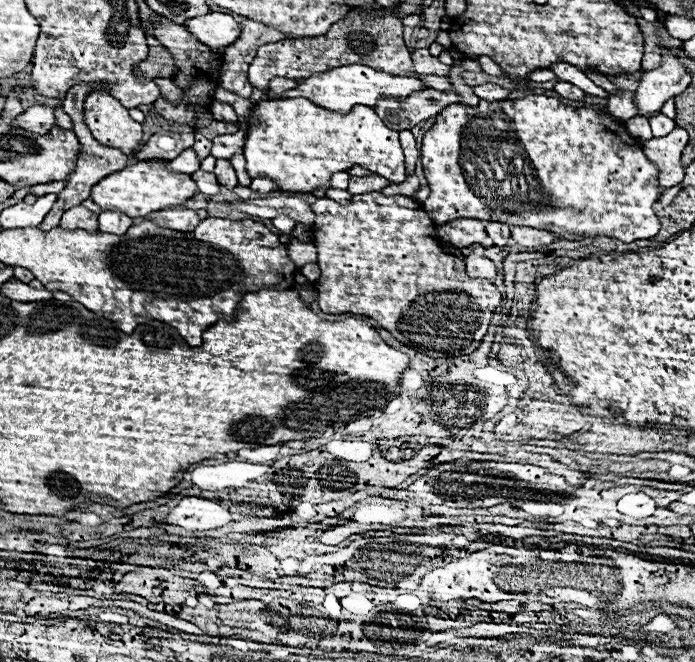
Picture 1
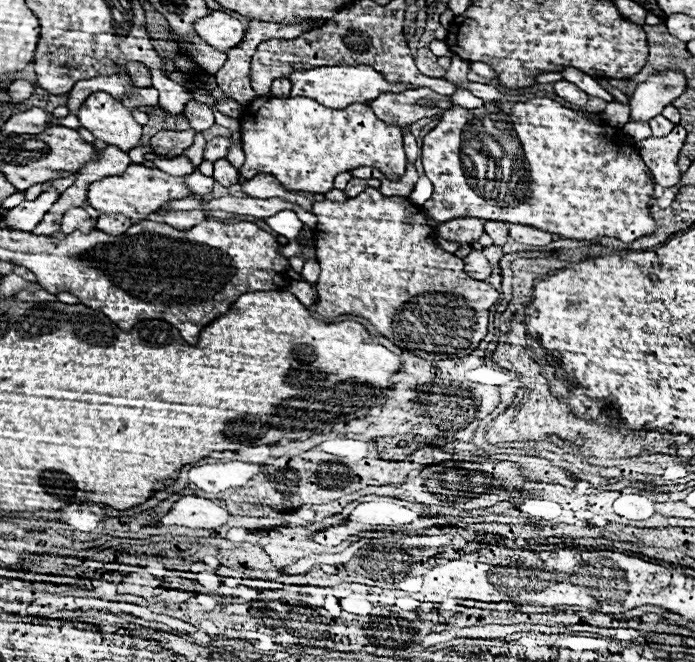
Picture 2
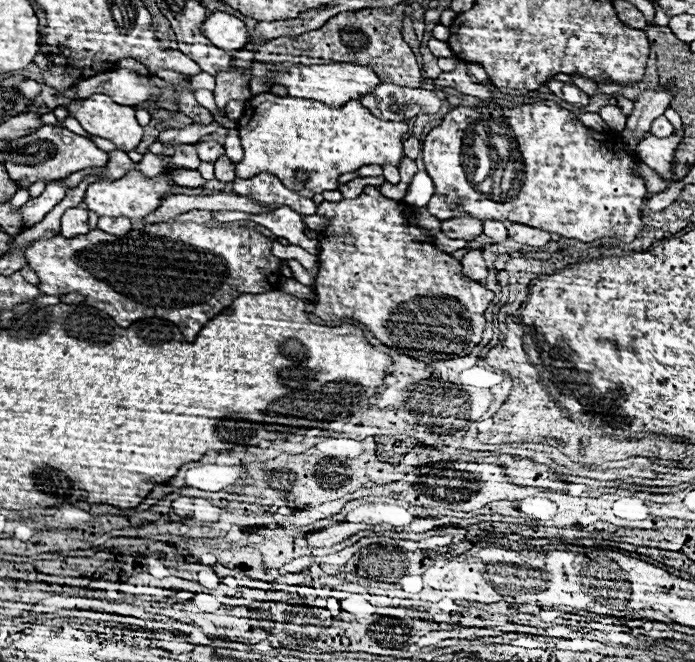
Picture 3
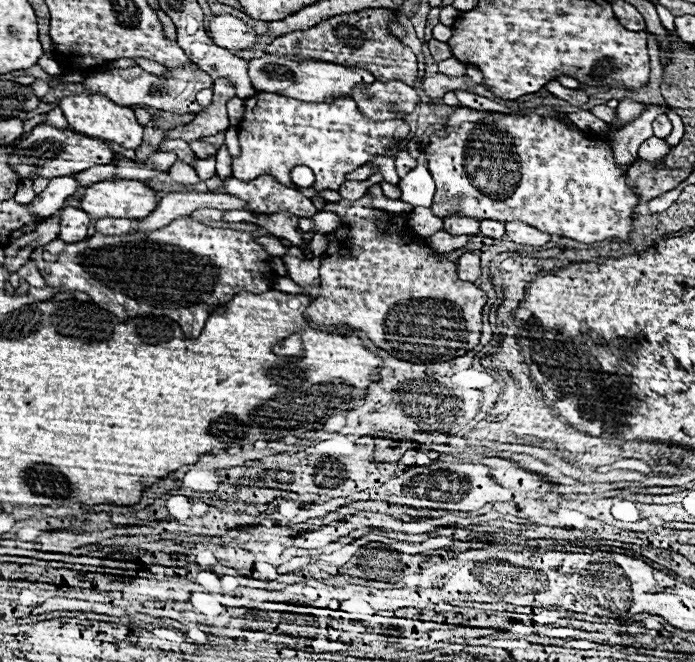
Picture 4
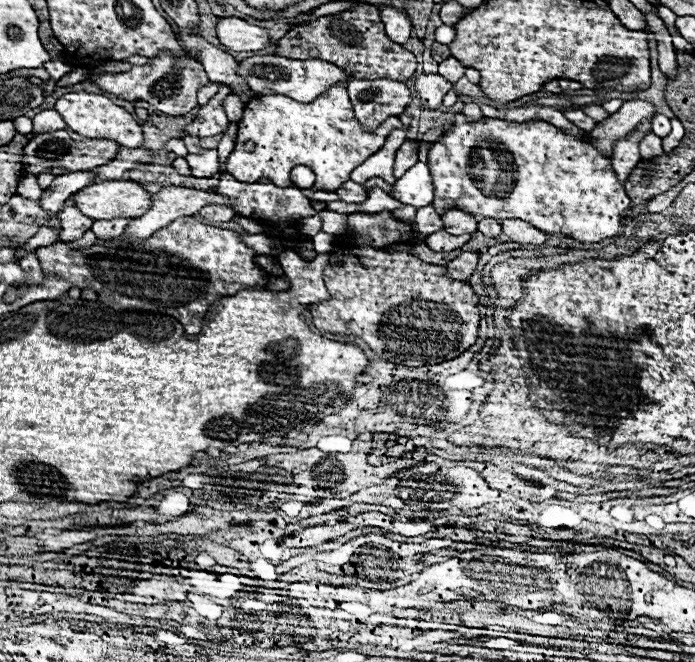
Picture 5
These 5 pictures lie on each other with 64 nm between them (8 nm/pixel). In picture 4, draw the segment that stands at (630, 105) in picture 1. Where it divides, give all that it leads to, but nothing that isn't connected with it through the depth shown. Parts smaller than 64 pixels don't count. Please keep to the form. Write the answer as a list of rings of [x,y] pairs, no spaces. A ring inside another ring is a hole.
[[[596,106],[594,110],[590,110],[594,116],[598,116],[600,120],[604,120],[606,124],[612,124],[614,120],[616,120],[616,112],[612,110],[612,108],[608,108],[608,106]]]

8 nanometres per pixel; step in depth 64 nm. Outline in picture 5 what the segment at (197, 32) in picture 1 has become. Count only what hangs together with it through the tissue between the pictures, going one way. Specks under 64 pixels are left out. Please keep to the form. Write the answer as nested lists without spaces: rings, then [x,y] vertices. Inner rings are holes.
[[[220,18],[216,22],[216,36],[222,46],[234,52],[254,52],[270,46],[268,34],[254,24],[240,18]]]

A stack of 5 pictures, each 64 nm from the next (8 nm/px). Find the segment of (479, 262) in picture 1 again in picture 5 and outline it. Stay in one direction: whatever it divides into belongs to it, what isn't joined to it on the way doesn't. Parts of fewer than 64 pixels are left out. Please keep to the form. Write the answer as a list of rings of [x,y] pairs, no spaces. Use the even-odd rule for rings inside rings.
[[[462,252],[454,262],[448,262],[448,274],[456,280],[470,282],[478,266],[478,252]]]

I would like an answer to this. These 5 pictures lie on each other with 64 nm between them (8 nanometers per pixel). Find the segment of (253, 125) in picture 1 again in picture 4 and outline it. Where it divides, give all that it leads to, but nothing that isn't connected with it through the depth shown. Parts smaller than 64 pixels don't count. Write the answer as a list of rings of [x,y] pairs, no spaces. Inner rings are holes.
[[[256,92],[252,98],[246,100],[244,118],[238,124],[238,138],[240,138],[240,156],[232,160],[232,174],[240,180],[252,180],[260,174],[272,174],[278,178],[280,184],[288,186],[288,176],[294,166],[308,166],[312,168],[316,180],[312,188],[316,192],[322,190],[338,190],[344,184],[344,176],[376,156],[386,154],[394,144],[404,140],[410,132],[410,126],[404,120],[384,120],[376,122],[360,114],[356,102],[352,98],[340,98],[336,102],[302,102],[288,96],[280,96],[276,92]]]

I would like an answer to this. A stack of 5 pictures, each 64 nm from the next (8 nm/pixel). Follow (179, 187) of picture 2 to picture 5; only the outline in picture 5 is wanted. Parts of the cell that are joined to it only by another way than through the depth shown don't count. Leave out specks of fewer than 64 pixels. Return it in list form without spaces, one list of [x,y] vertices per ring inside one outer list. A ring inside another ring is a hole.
[[[106,180],[90,184],[74,196],[76,208],[92,220],[138,218],[152,206],[152,194],[132,180]]]

